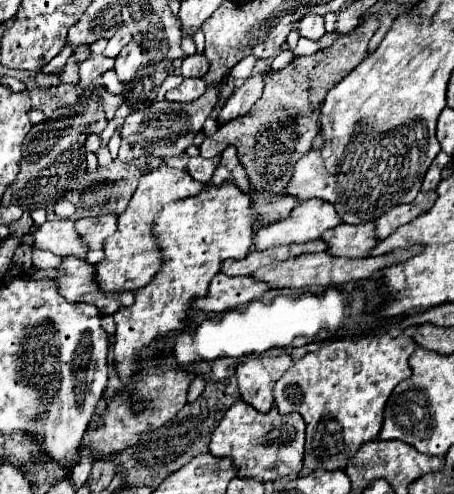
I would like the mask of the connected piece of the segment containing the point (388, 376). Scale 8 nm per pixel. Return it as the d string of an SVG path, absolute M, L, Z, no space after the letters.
M363 337L363 339L343 339L343 341L331 341L325 347L321 347L315 353L307 353L303 359L295 361L293 367L277 381L275 385L275 405L281 415L289 415L297 411L307 425L307 441L305 441L305 469L325 469L325 471L337 471L345 469L347 461L357 453L357 449L379 437L381 423L383 423L383 411L389 395L393 393L395 385L401 383L411 375L409 357L417 349L417 343L407 337Z

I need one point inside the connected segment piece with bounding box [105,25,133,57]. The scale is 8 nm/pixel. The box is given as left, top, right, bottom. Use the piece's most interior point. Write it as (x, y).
(123, 36)

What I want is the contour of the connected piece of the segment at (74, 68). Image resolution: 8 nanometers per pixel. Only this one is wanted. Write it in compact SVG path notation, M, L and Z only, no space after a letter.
M71 57L69 59L69 63L65 65L65 69L63 69L63 73L59 75L59 79L63 81L63 83L69 83L69 85L77 85L79 83L79 65L77 65L77 61Z

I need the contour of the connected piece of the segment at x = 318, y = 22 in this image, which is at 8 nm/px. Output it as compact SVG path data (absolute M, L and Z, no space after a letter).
M305 15L299 25L297 25L297 31L301 37L305 39L311 39L311 41L317 41L325 35L325 27L323 27L323 17L321 15Z

